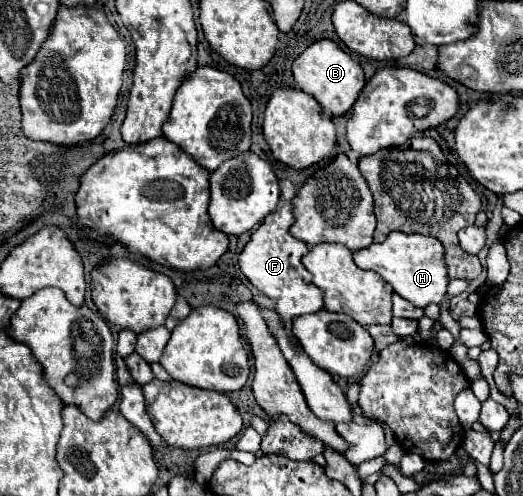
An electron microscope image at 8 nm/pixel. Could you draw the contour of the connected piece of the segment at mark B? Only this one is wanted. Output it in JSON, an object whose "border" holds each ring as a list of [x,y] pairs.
{"border":[[[321,39],[313,43],[295,59],[293,77],[299,89],[309,93],[323,109],[327,109],[335,117],[345,115],[357,101],[361,89],[365,87],[365,75],[361,65],[353,61],[353,57],[347,51],[343,51],[337,43],[329,39]]]}

